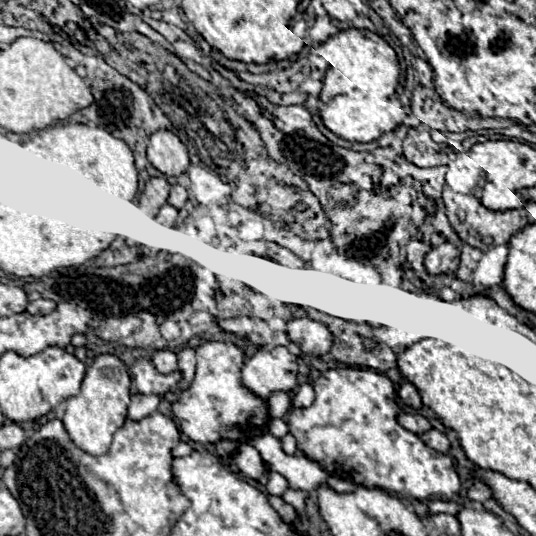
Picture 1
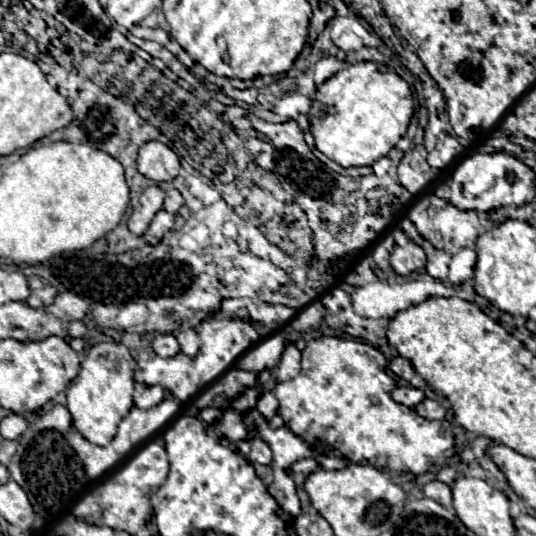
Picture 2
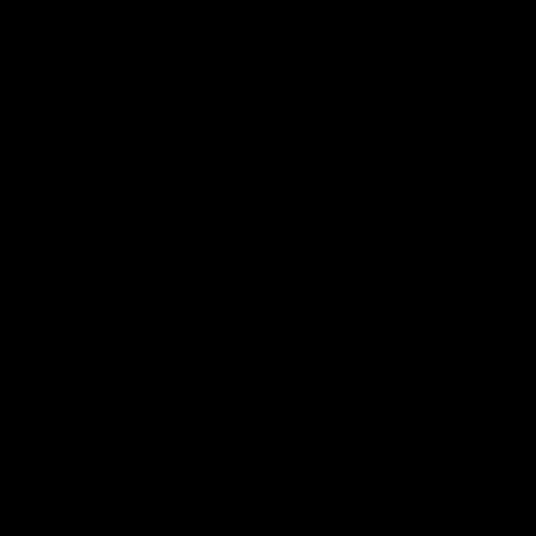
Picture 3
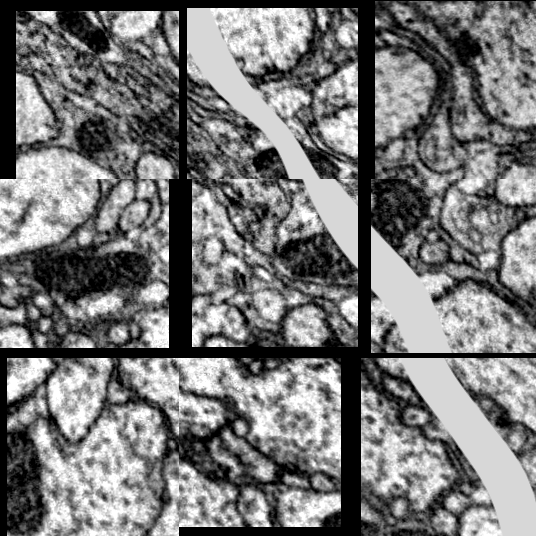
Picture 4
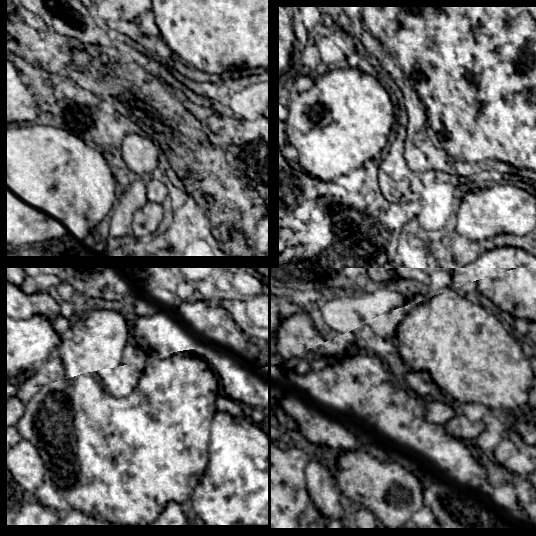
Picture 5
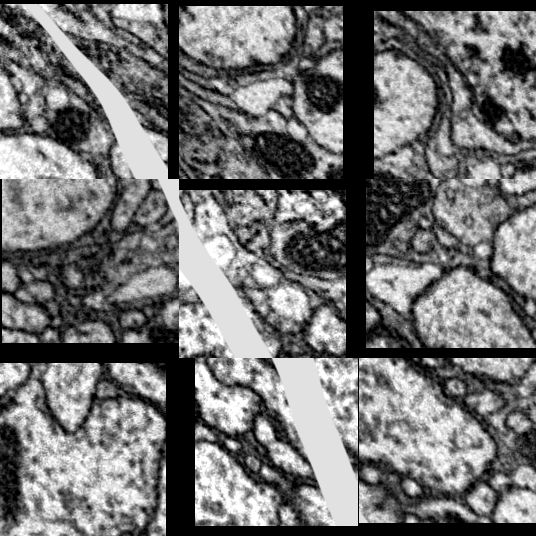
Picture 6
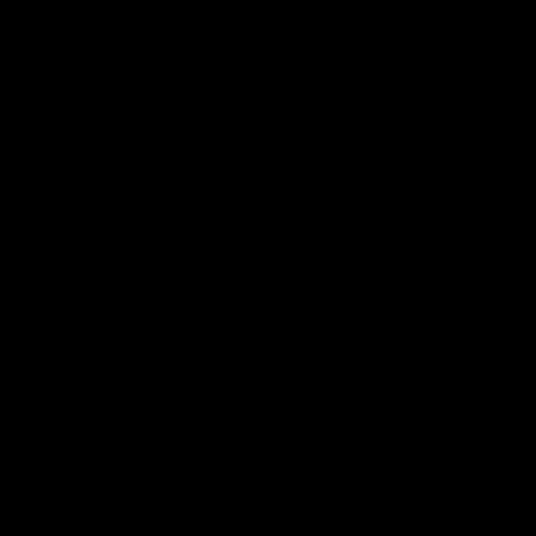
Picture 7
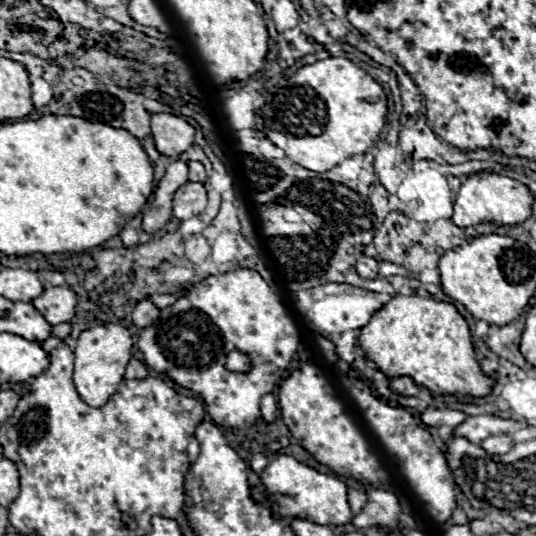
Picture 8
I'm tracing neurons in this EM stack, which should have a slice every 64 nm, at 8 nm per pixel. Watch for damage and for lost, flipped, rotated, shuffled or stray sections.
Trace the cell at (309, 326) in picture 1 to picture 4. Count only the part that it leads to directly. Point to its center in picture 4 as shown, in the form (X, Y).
(304, 328)

